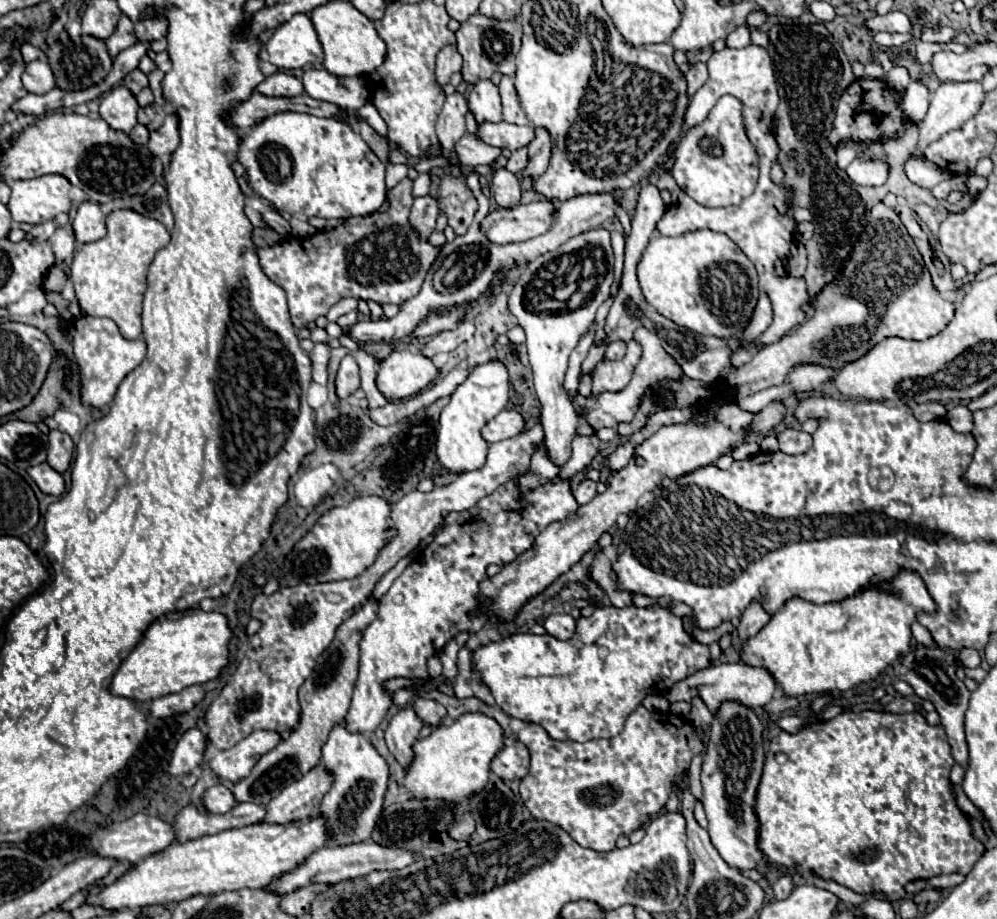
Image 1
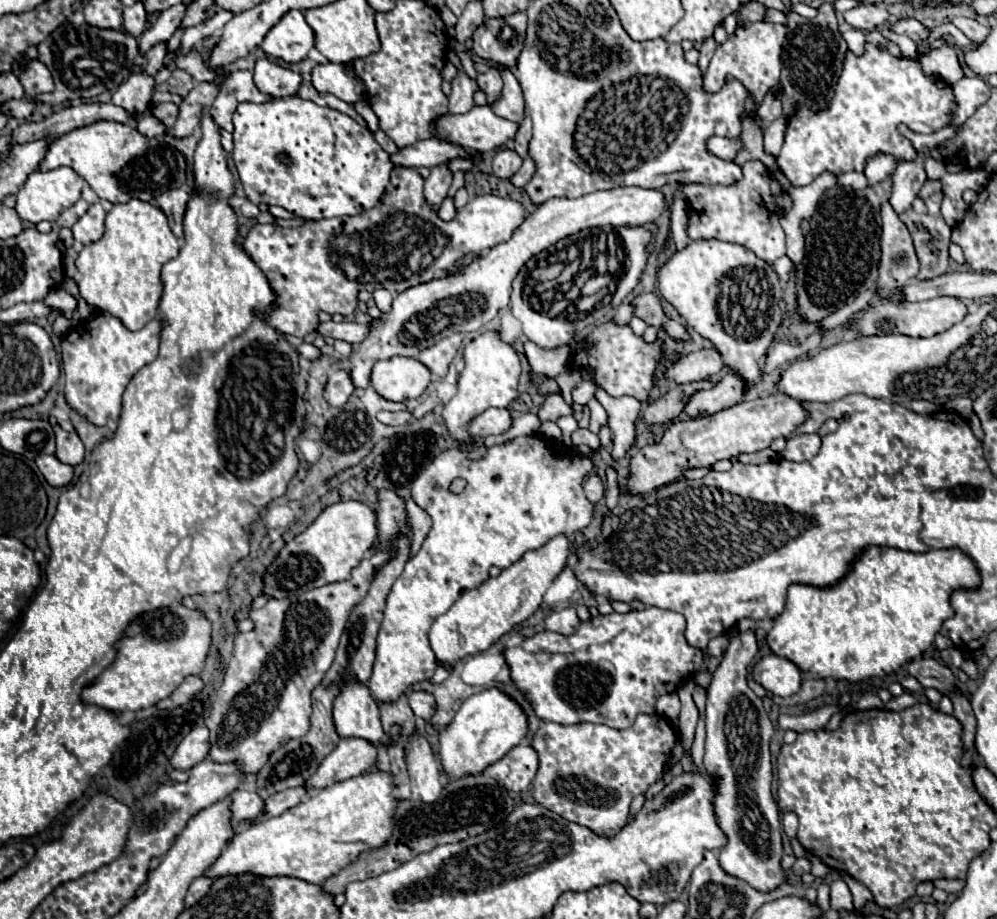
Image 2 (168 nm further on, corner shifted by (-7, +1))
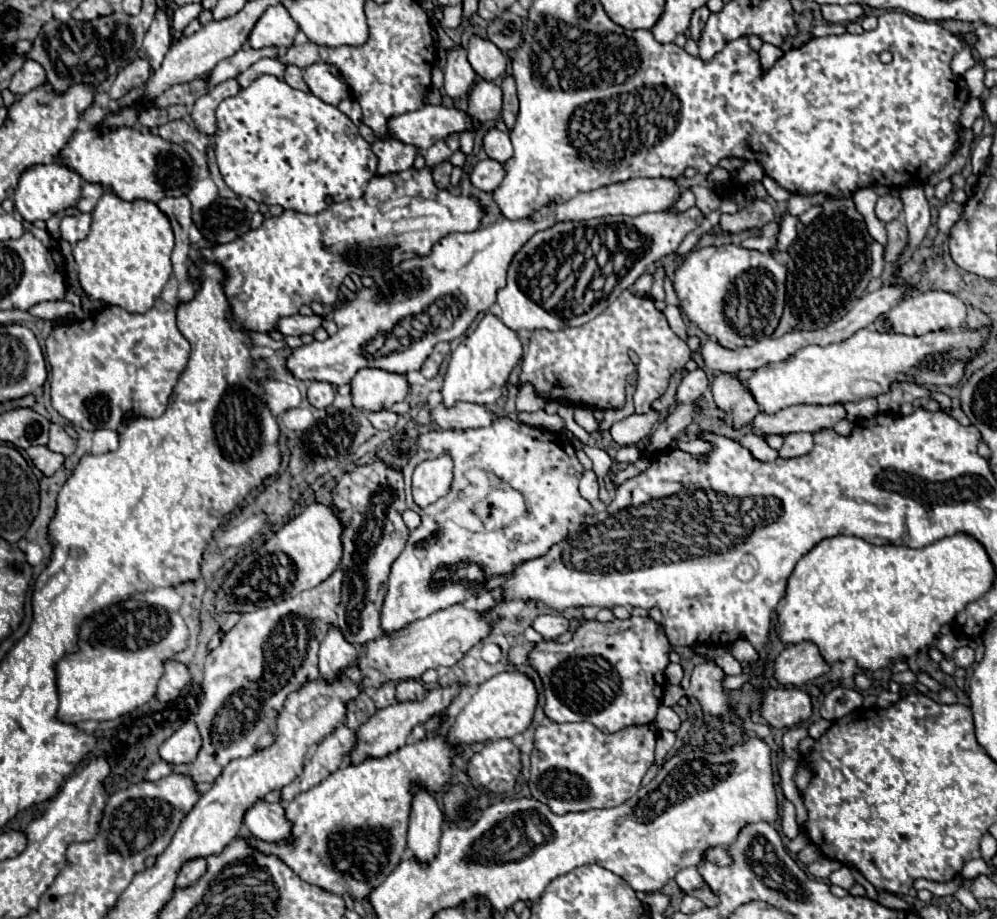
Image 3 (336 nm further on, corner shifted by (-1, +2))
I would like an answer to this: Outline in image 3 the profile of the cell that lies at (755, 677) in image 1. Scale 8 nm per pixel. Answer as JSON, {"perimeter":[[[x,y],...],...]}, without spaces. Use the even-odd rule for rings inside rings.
{"perimeter":[[[798,642],[788,646],[776,660],[774,672],[782,686],[802,686],[830,670],[830,664],[818,654],[814,642]]]}

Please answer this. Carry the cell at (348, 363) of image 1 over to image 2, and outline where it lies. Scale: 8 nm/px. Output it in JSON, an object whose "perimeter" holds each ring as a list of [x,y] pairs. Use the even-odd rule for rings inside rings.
{"perimeter":[[[336,367],[330,377],[328,377],[328,383],[326,383],[326,391],[324,391],[324,397],[330,405],[334,407],[342,407],[350,395],[354,393],[354,383],[352,383],[352,377],[348,375],[348,369],[344,367]]]}

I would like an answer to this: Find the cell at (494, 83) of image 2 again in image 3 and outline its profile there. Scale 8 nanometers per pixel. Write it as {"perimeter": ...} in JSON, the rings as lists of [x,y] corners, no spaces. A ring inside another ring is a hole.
{"perimeter":[[[482,36],[470,38],[468,62],[482,80],[498,80],[506,72],[504,54],[498,50],[498,46],[494,46],[494,42]]]}

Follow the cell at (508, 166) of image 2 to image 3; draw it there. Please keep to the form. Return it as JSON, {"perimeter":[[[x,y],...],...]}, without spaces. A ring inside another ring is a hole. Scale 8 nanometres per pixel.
{"perimeter":[[[490,128],[484,134],[484,150],[496,162],[506,162],[512,156],[512,144],[508,132],[500,132],[498,128]]]}

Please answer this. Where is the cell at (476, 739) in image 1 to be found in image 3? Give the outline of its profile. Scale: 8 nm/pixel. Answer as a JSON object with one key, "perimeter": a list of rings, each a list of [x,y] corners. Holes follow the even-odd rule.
{"perimeter":[[[500,672],[480,684],[480,688],[474,692],[470,702],[462,708],[462,712],[454,718],[450,730],[448,730],[448,742],[450,744],[472,744],[472,742],[488,742],[496,738],[512,738],[516,734],[522,734],[532,718],[538,704],[538,690],[534,682],[518,672]]]}

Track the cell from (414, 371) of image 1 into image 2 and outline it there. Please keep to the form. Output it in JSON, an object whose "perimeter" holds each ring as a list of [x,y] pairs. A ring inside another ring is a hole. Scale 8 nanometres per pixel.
{"perimeter":[[[392,357],[374,365],[370,385],[388,401],[408,401],[424,393],[430,377],[432,371],[418,359]]]}

